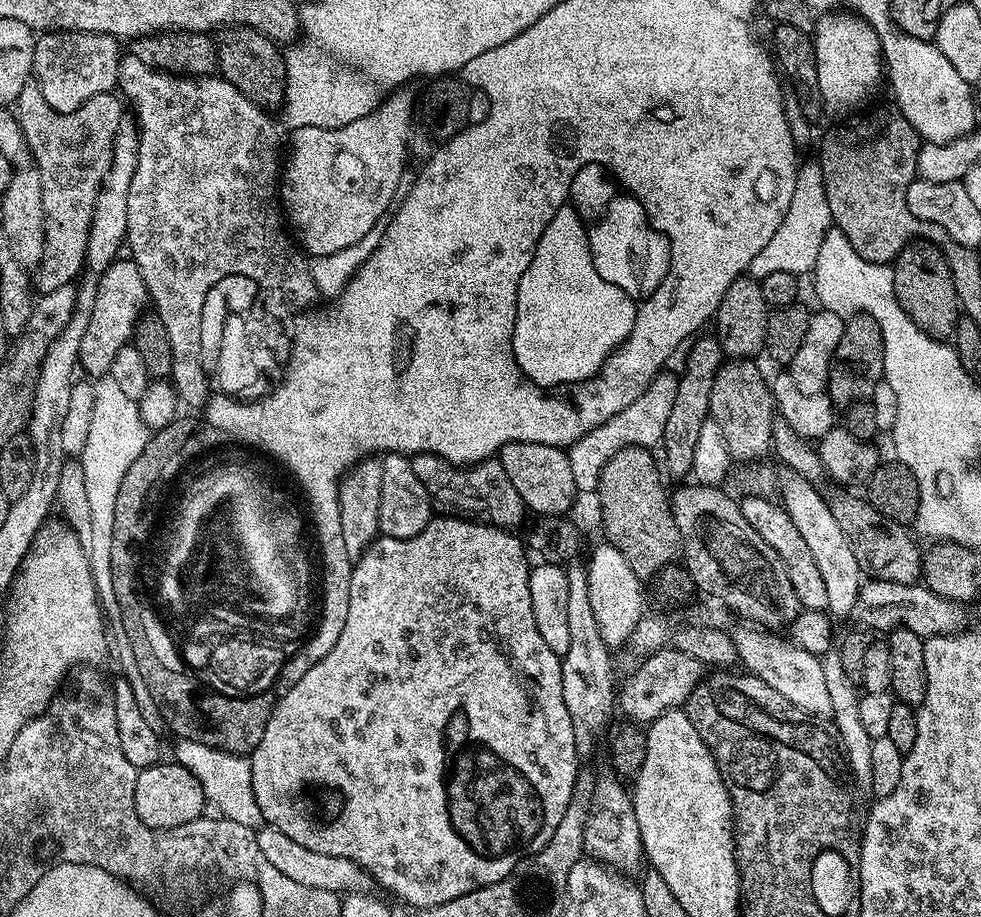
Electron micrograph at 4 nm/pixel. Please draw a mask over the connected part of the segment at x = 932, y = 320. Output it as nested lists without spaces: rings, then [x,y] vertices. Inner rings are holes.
[[[912,242],[903,248],[892,264],[894,274],[894,294],[896,300],[906,310],[906,314],[926,333],[936,340],[951,337],[956,324],[962,319],[962,309],[958,290],[954,290],[954,278],[950,274],[950,266],[946,258],[934,244]]]

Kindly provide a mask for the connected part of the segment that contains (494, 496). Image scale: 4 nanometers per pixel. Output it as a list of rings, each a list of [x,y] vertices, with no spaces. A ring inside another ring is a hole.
[[[418,452],[411,457],[414,474],[426,486],[430,494],[433,509],[445,516],[458,516],[461,520],[477,520],[480,524],[489,524],[495,528],[516,530],[526,517],[526,509],[518,490],[510,482],[506,470],[502,470],[499,458],[489,458],[480,464],[461,466],[451,464],[440,456],[429,452]]]

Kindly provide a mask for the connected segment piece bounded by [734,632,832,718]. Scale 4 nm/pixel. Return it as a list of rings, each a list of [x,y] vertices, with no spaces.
[[[756,632],[735,633],[736,654],[739,663],[745,664],[747,671],[764,684],[765,689],[777,692],[788,704],[801,708],[812,718],[831,717],[830,693],[826,678],[822,675],[822,659],[815,652],[807,652],[791,642],[780,642]]]

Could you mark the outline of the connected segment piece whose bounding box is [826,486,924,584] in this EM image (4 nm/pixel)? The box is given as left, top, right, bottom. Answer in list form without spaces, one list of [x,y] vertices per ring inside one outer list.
[[[840,486],[833,487],[833,489],[832,493],[827,493],[826,499],[830,510],[834,514],[834,519],[838,522],[838,526],[842,526],[842,534],[846,534],[846,538],[850,542],[850,548],[854,553],[854,558],[858,561],[861,573],[873,579],[894,581],[898,584],[917,583],[923,575],[924,558],[915,542],[912,541],[913,533],[903,524],[893,520],[885,520],[884,515],[878,510],[874,510],[874,506],[869,504],[863,495],[855,496],[852,493],[855,491],[845,490]]]

